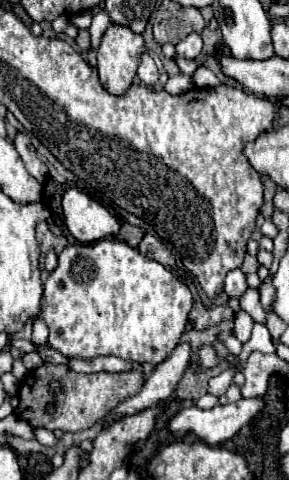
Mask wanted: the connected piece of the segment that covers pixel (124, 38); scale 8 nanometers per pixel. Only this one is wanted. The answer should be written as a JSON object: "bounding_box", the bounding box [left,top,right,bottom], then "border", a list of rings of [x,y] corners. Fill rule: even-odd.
{"bounding_box":[98,24,144,96],"border":[[[112,24],[98,48],[98,74],[102,86],[114,94],[124,96],[136,76],[138,56],[144,52],[144,38],[126,26]]]}

